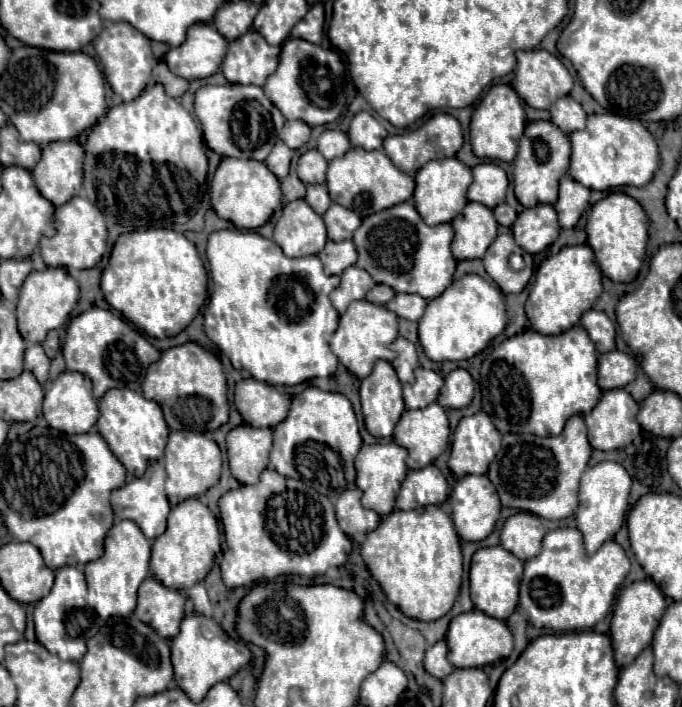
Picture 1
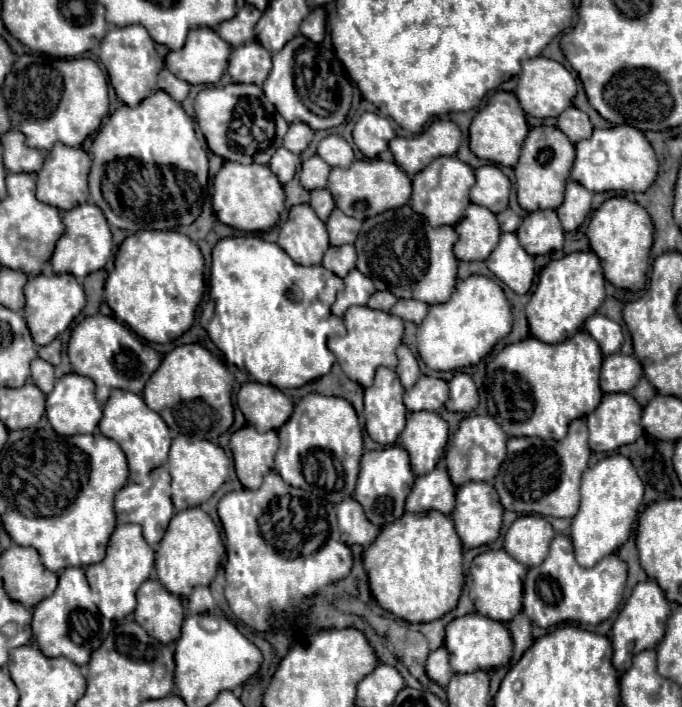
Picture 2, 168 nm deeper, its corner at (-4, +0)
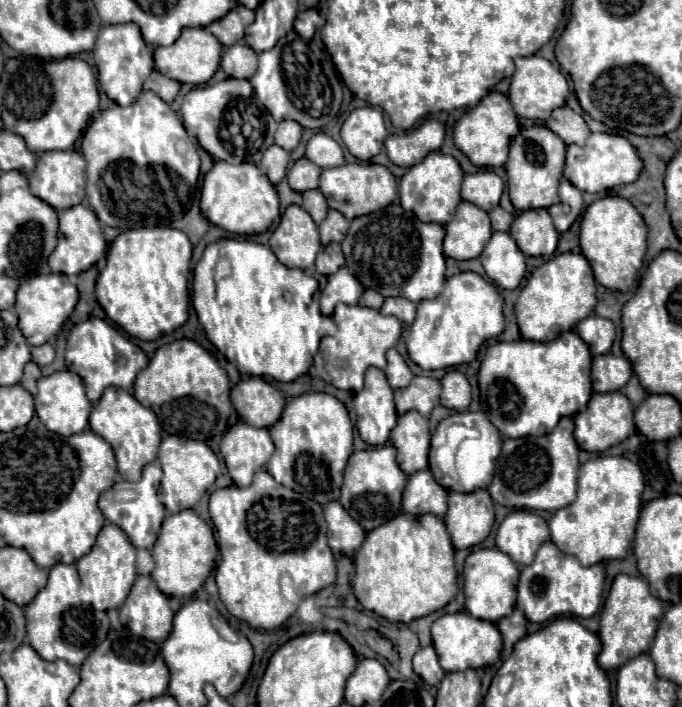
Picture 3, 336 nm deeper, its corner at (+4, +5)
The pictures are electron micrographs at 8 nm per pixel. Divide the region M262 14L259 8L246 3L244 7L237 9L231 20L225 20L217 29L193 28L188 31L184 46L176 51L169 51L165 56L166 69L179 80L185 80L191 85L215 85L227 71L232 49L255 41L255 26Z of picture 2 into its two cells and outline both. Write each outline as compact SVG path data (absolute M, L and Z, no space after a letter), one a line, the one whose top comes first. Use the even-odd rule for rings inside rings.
M246 3L244 7L237 9L231 20L225 20L218 25L215 32L233 48L240 47L255 41L255 26L262 14L259 8Z
M193 28L188 31L187 40L182 48L169 51L165 56L165 67L179 80L185 80L191 85L215 85L226 73L229 57L233 47L222 40L213 28Z

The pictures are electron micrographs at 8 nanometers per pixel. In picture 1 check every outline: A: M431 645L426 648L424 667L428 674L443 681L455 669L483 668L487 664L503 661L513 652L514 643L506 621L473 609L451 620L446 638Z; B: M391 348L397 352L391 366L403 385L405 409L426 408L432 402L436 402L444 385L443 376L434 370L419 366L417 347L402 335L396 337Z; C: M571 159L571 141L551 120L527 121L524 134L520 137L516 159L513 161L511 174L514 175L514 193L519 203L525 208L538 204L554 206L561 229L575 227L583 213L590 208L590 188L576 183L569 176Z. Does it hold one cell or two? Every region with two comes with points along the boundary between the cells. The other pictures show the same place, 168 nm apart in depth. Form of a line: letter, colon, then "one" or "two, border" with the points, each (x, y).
A: two, border (445, 639), (448, 649), (447, 659), (455, 668)
B: two, border (418, 364), (412, 372), (412, 381), (402, 384)
C: two, border (567, 174), (558, 182), (558, 195), (554, 204)

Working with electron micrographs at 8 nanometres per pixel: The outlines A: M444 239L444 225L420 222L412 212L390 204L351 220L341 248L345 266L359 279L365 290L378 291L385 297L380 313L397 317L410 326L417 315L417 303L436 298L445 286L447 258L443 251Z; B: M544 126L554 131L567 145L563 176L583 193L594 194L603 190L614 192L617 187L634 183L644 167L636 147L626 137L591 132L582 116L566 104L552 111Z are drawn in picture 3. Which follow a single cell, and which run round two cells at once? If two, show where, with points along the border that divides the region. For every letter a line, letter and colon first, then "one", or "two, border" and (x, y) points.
A: two, border (385, 298), (387, 296), (404, 296), (416, 303)
B: two, border (590, 131), (583, 144), (572, 142), (567, 146)

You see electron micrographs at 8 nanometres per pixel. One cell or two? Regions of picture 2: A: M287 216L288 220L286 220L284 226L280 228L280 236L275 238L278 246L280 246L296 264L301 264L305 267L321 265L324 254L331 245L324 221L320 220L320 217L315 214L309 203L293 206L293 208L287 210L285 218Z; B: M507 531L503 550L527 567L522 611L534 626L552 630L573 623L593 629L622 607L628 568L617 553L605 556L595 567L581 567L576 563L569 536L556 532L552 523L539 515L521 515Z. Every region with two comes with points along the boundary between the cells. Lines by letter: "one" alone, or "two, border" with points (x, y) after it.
A: one
B: two, border (557, 532), (549, 543), (548, 551), (543, 561), (527, 569)

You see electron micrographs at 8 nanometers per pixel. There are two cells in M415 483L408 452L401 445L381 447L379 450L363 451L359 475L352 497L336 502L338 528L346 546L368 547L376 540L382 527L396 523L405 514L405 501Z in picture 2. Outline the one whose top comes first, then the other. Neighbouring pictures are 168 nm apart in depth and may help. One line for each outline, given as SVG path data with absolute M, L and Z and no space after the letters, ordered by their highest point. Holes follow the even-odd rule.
M401 445L381 447L379 450L363 451L359 464L359 475L352 497L360 504L365 519L376 527L387 527L396 523L405 514L405 501L415 483L408 452Z
M353 498L336 502L335 509L341 540L346 546L368 547L381 532L381 528L365 519L364 511Z

